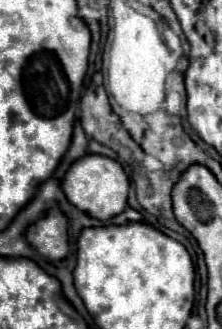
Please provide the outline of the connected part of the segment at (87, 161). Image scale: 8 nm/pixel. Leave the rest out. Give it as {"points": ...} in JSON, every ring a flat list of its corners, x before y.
{"points":[[85,154,83,158,75,160,71,168,67,170,63,182,63,192,67,200,77,206,81,212,87,212,89,216,97,220,109,220,111,216,117,216,127,206,127,192,129,192,129,178,125,176,125,170,119,162,99,156,99,154]]}

